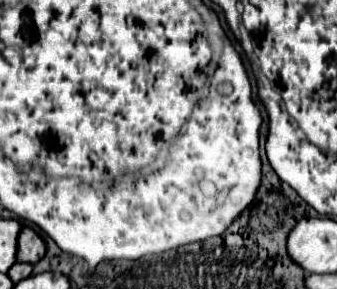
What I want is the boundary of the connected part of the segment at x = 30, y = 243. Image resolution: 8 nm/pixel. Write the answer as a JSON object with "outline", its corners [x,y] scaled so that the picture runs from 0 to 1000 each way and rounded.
{"outline":[[[71,785],[59,799],[59,820],[53,820],[53,889],[47,889],[47,903],[101,917],[131,889],[131,875],[136,875],[136,848],[119,827],[119,813],[101,792]]]}

